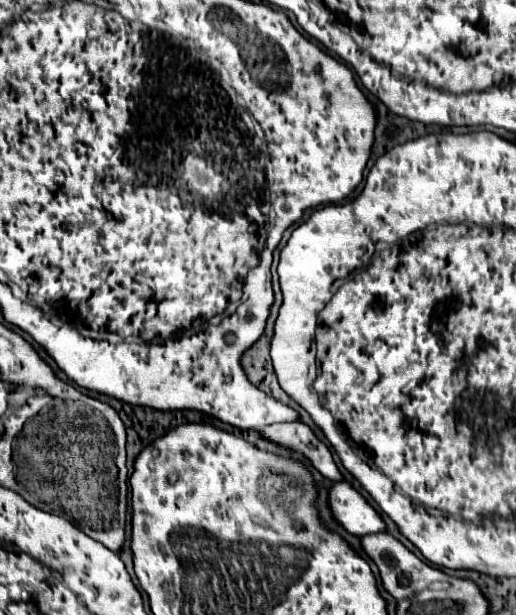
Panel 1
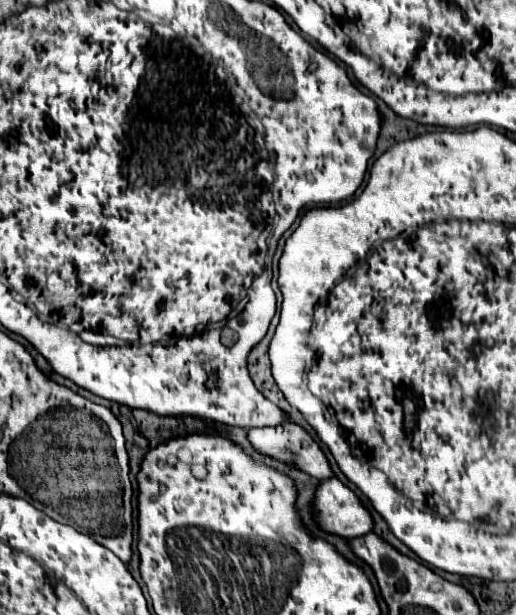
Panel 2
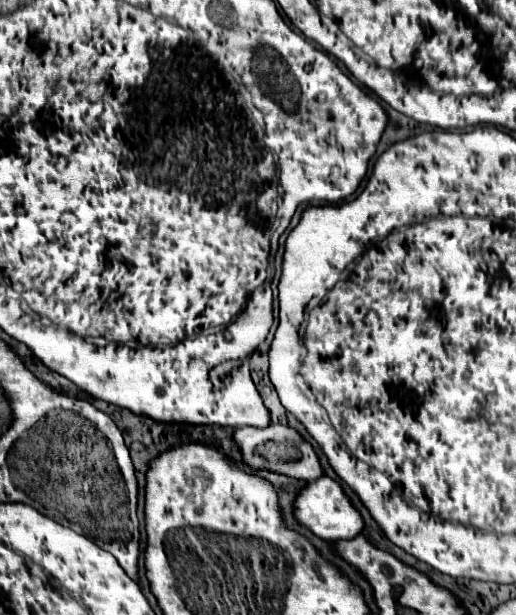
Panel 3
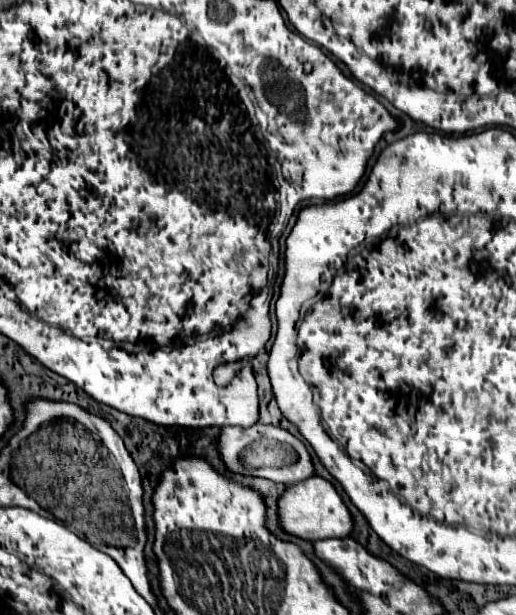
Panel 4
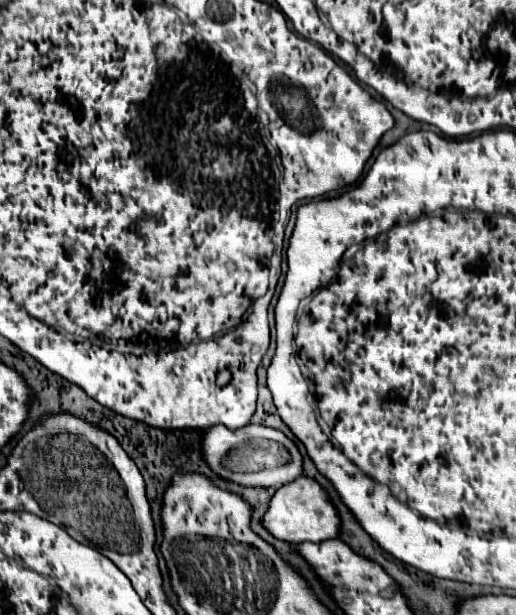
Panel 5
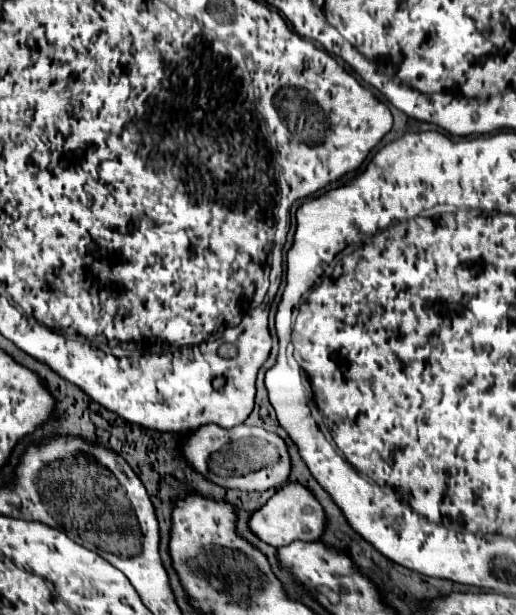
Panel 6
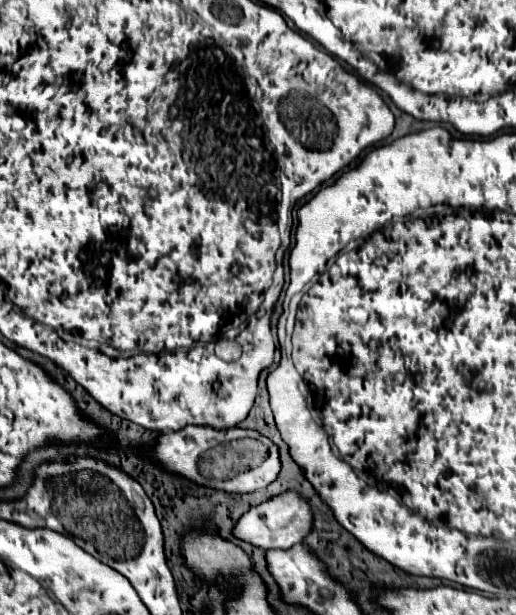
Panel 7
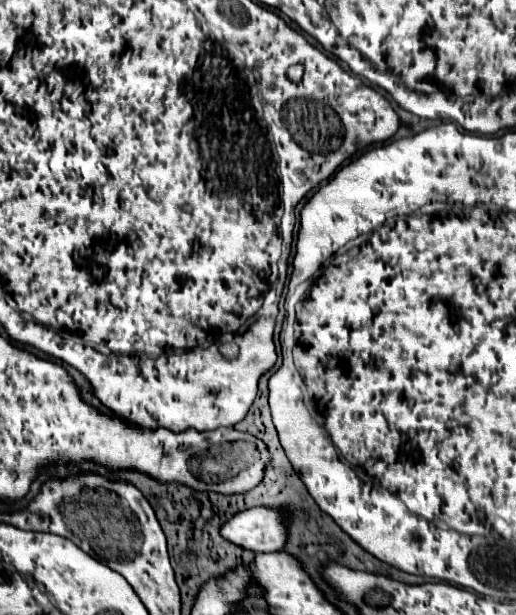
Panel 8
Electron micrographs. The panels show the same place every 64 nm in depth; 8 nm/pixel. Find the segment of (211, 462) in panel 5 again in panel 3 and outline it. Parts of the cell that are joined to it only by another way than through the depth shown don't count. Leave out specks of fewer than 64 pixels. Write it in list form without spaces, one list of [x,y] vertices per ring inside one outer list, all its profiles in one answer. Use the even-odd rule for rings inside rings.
[[[270,424],[266,428],[236,428],[232,440],[242,454],[242,464],[254,470],[266,470],[296,480],[316,480],[324,474],[312,446],[290,426]]]

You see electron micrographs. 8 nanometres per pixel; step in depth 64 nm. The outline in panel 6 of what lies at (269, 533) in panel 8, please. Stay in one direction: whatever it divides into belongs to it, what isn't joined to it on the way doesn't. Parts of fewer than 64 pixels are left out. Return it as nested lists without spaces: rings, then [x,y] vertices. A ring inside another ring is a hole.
[[[284,484],[280,490],[276,490],[276,494],[262,506],[258,508],[250,520],[248,520],[248,528],[254,536],[258,536],[262,542],[274,546],[274,548],[282,548],[294,540],[316,540],[322,536],[324,530],[324,514],[322,514],[322,506],[316,502],[316,498],[310,494],[310,490],[306,490],[300,484]]]

